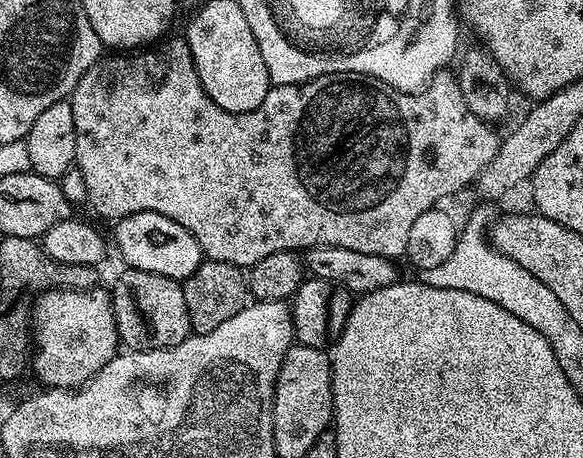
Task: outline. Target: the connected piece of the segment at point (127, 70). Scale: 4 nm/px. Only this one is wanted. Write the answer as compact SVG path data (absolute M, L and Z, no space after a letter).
M184 38L168 39L136 53L106 54L98 59L95 65L91 65L87 73L83 73L68 100L75 121L75 166L79 173L83 173L89 198L88 206L93 207L95 214L102 215L103 218L109 219L108 221L116 221L131 213L144 211L171 217L171 221L183 225L183 229L187 229L187 233L191 233L191 237L199 241L205 259L223 261L227 265L248 269L271 253L301 253L313 247L338 246L340 249L355 250L356 253L400 260L408 249L407 239L410 236L411 225L423 213L436 208L442 202L440 199L463 190L468 183L469 186L476 184L479 173L487 169L487 165L491 165L491 161L497 156L499 135L497 139L496 133L493 132L496 130L490 124L484 123L478 115L471 113L471 109L467 109L467 101L463 101L457 76L452 70L438 71L427 86L416 93L400 91L383 81L356 79L355 74L320 75L302 84L270 86L267 97L263 97L263 105L259 105L259 109L236 115L219 109L219 105L215 105L215 101L207 97L199 81L191 49Z

